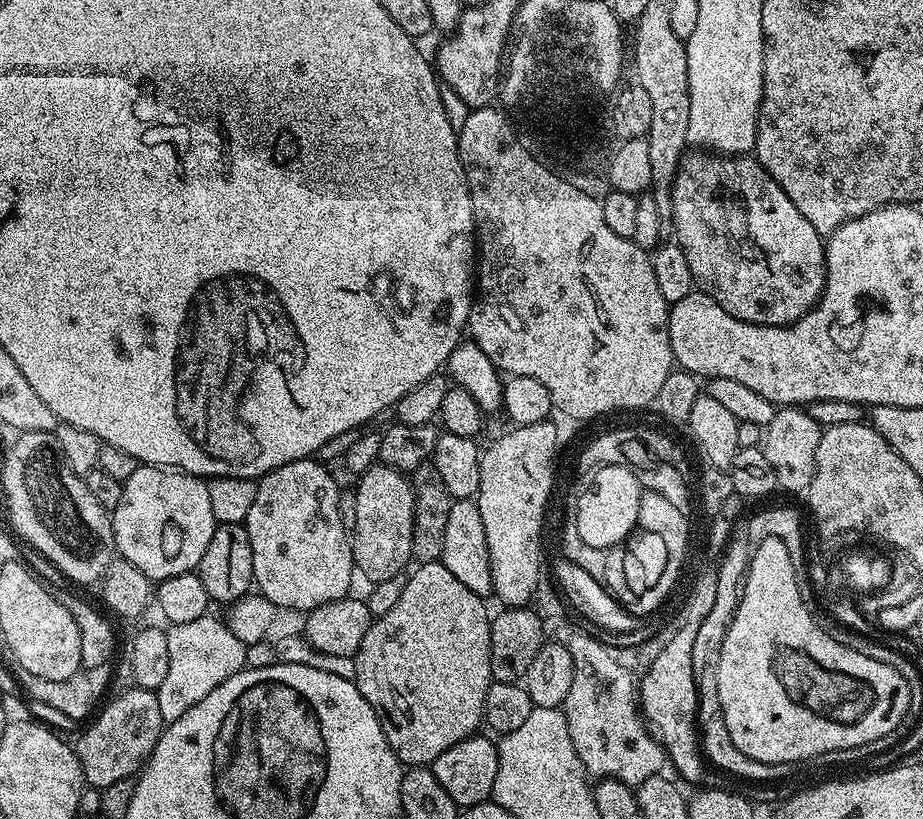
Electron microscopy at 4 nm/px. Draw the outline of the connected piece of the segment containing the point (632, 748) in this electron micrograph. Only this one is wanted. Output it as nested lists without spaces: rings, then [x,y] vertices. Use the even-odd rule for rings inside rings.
[[[584,632],[572,633],[568,640],[566,639],[566,646],[574,662],[574,677],[571,678],[570,690],[567,691],[562,711],[567,720],[567,729],[570,731],[575,753],[578,754],[585,773],[598,780],[620,780],[631,788],[639,787],[650,777],[661,775],[668,764],[667,756],[664,748],[657,743],[643,721],[638,705],[638,688],[633,673],[614,661],[612,651],[608,646],[605,647]]]

